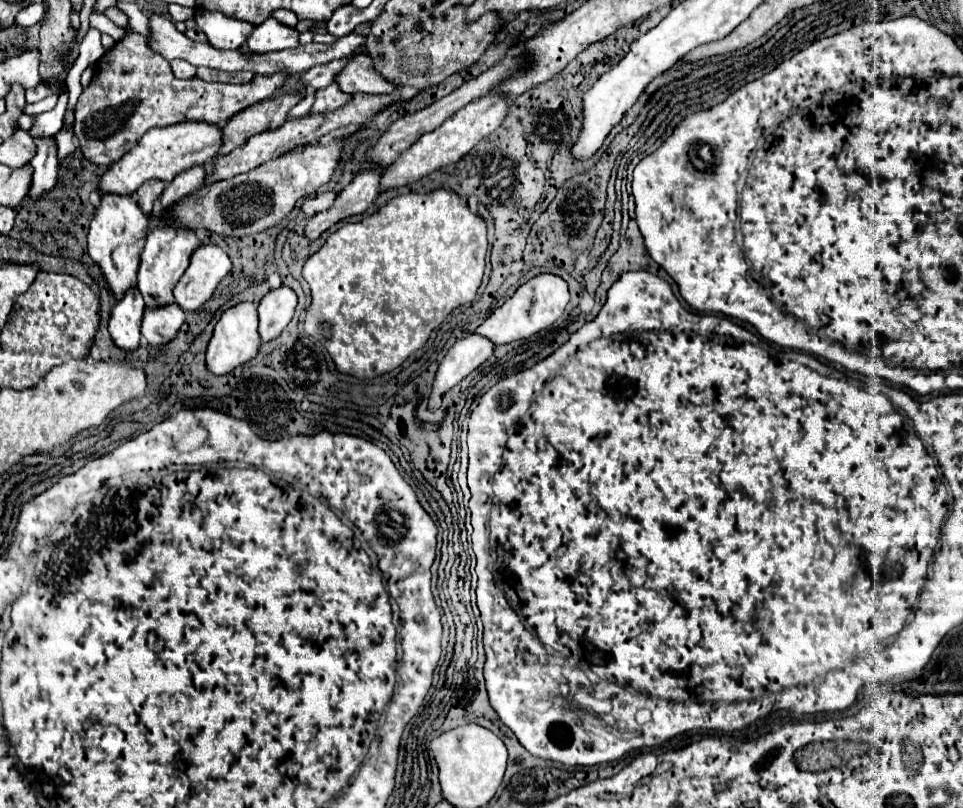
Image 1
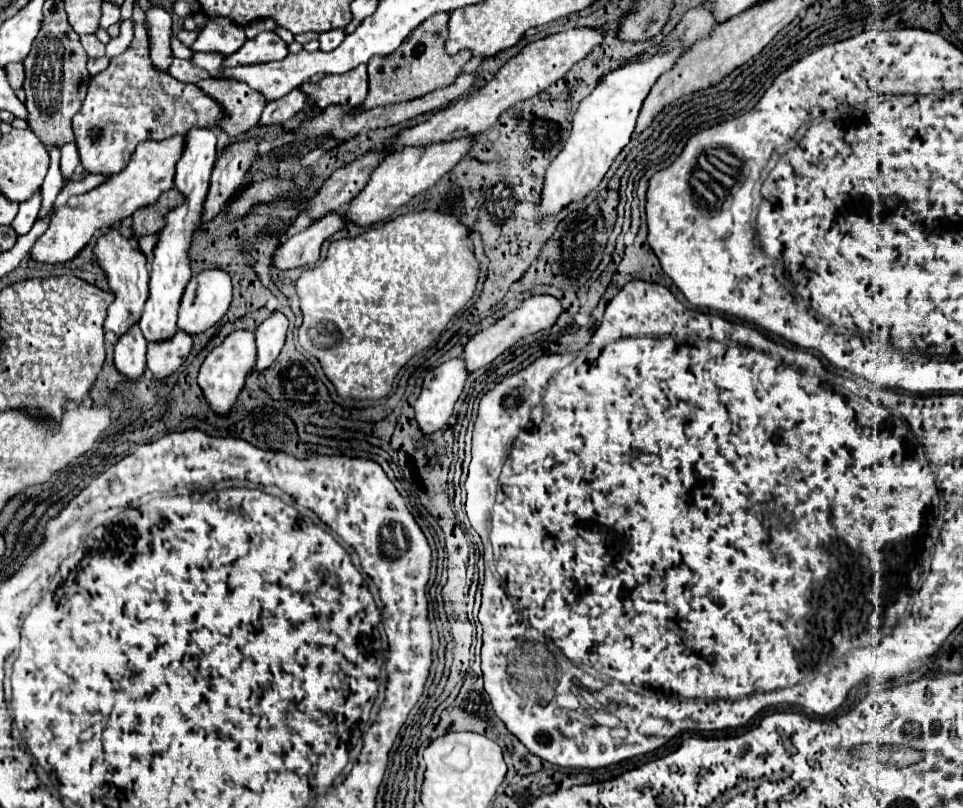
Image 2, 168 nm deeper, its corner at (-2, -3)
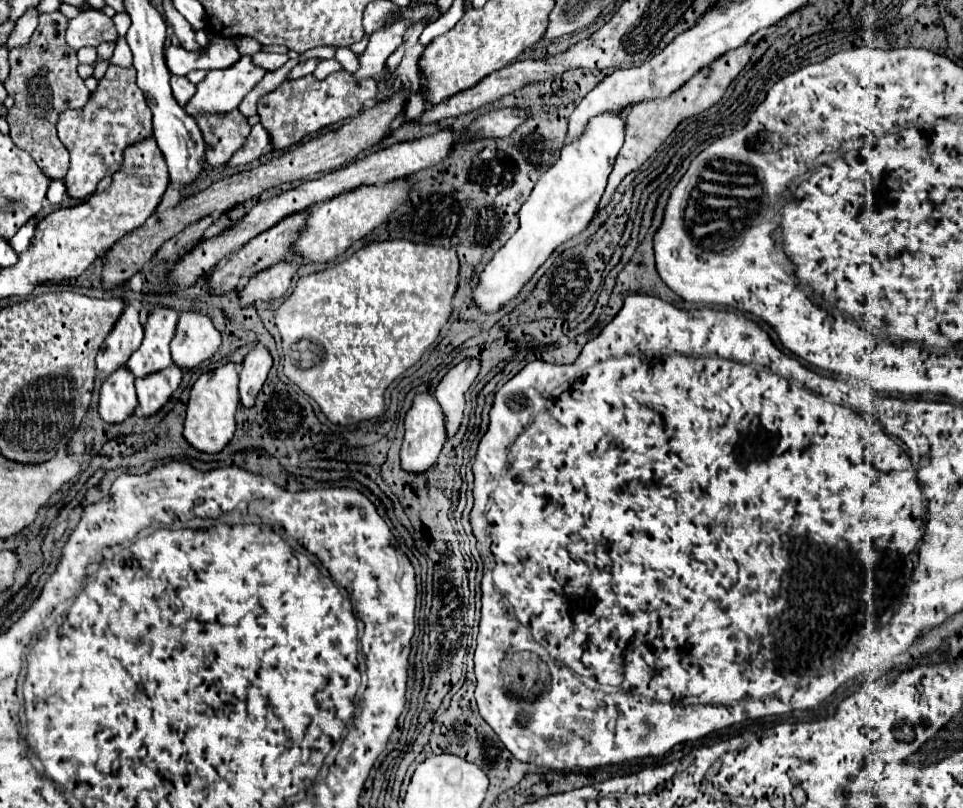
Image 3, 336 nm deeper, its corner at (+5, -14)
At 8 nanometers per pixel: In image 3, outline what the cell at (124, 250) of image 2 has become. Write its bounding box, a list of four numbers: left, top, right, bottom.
[97,301,143,377]

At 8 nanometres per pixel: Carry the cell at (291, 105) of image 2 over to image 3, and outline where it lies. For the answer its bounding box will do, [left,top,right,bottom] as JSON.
[229,123,271,167]

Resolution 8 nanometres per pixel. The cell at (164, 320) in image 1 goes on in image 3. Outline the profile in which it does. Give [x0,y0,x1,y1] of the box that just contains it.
[135,363,183,417]

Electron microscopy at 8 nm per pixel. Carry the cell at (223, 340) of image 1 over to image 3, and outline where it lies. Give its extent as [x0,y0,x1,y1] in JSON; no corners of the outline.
[185,361,239,453]

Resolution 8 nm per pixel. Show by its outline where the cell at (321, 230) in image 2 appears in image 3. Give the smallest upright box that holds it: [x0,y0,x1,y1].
[241,257,303,305]

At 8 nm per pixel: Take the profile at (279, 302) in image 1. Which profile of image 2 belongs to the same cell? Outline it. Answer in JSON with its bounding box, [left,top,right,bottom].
[254,312,288,372]

